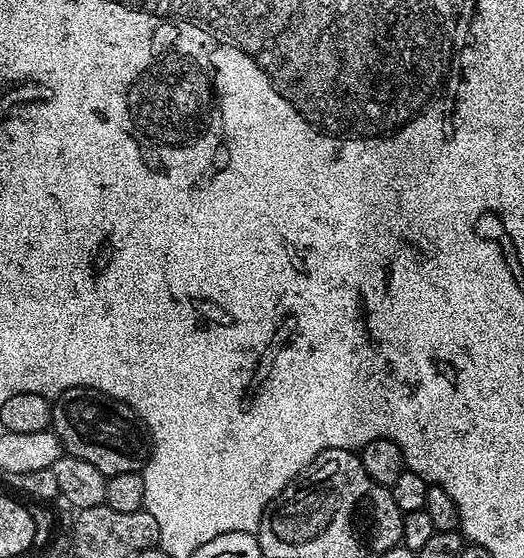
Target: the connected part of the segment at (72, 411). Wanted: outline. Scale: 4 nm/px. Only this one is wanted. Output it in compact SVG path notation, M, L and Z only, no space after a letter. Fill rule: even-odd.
M73 387L60 393L53 400L50 409L50 426L56 437L60 437L65 454L80 457L80 461L88 461L88 465L96 465L96 469L100 469L100 473L107 477L116 473L141 472L150 460L152 450L150 433L142 424L142 418L127 403L116 401L99 391L87 387Z

